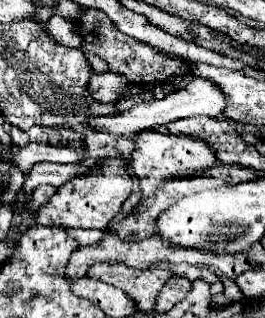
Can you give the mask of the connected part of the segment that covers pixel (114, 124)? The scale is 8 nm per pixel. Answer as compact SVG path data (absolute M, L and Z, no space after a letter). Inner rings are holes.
M192 78L192 82L178 90L172 92L168 96L164 96L162 100L152 100L152 102L136 102L130 110L118 114L118 116L98 116L98 118L88 118L88 126L92 126L94 130L100 132L110 132L114 136L126 136L126 134L134 134L140 130L148 130L154 126L162 126L180 118L190 118L190 116L218 116L222 114L222 94L218 94L218 90L214 90L214 86L210 86L210 82L202 82L202 78Z

